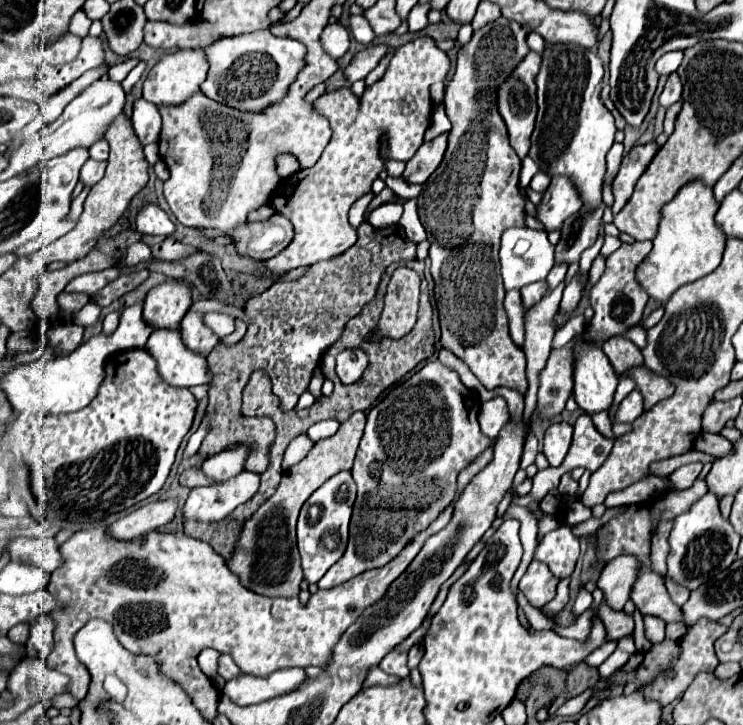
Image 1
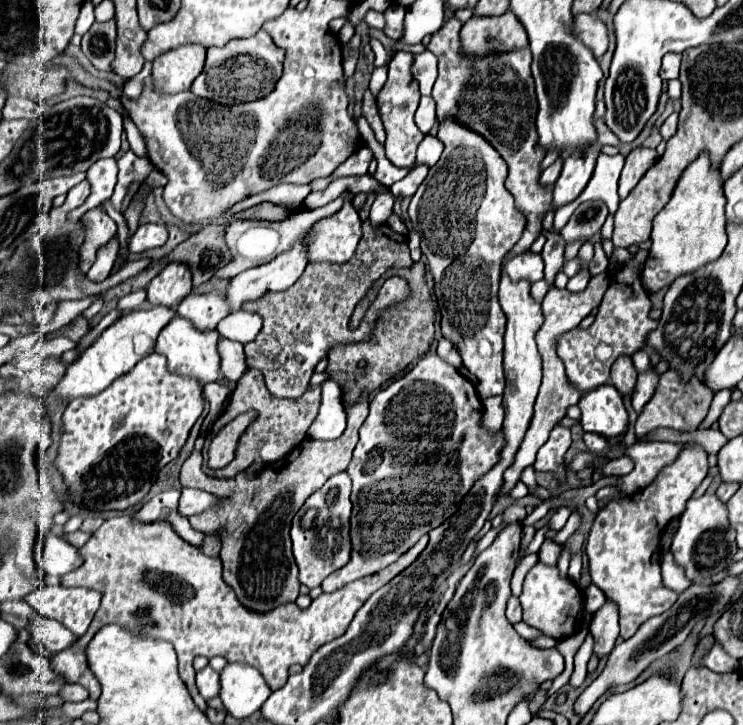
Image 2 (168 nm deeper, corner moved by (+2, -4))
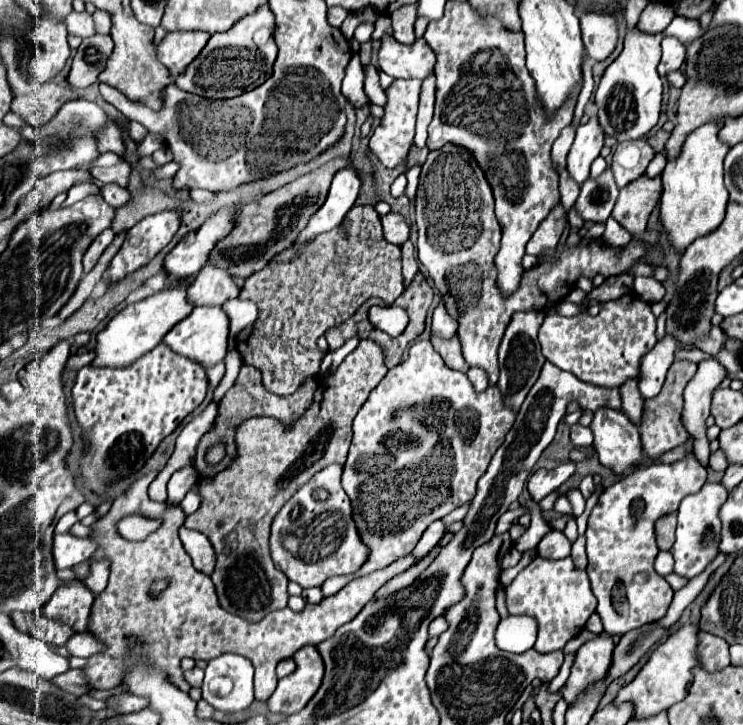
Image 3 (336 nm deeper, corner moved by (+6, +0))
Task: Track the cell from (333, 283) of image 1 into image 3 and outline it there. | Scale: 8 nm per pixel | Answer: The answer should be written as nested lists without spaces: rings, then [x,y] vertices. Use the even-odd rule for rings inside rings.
[[[354,206],[344,220],[346,226],[318,234],[314,240],[304,244],[292,260],[282,264],[268,264],[260,272],[252,274],[240,290],[240,298],[256,302],[258,320],[254,322],[252,332],[244,344],[238,346],[238,352],[244,364],[256,366],[262,372],[264,388],[274,394],[292,394],[304,382],[304,378],[318,374],[326,352],[318,348],[316,340],[326,330],[342,324],[372,296],[394,296],[396,300],[404,292],[400,248],[388,244],[382,238],[382,224],[374,206]]]

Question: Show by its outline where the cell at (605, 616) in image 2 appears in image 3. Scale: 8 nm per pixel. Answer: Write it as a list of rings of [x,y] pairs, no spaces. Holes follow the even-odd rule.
[[[600,634],[594,640],[580,646],[576,662],[572,666],[572,674],[562,688],[568,706],[576,704],[578,696],[588,686],[606,678],[612,664],[612,652],[614,652],[614,642],[606,634]]]

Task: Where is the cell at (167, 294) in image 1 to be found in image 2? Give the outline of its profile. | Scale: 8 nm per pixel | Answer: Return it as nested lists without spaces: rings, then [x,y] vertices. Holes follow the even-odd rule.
[[[168,264],[148,286],[146,304],[162,304],[176,308],[192,290],[192,276],[186,264]]]

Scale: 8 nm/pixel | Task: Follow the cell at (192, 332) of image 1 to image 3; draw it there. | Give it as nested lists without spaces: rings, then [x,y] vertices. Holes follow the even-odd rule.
[[[206,264],[194,278],[192,286],[188,288],[188,296],[194,306],[222,306],[226,300],[236,298],[240,288],[236,286],[234,278],[216,264]]]

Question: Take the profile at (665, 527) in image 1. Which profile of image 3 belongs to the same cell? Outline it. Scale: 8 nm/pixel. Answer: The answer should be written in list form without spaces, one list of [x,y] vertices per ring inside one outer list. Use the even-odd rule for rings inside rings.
[[[708,358],[698,364],[696,376],[684,388],[682,424],[690,438],[694,438],[694,454],[704,466],[709,466],[710,448],[706,438],[706,418],[710,416],[712,392],[726,378],[724,366],[716,358]]]

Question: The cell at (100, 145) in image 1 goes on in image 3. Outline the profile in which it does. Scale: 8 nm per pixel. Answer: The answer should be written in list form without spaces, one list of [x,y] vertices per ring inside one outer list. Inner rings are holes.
[[[104,184],[102,188],[102,198],[112,206],[112,208],[122,208],[130,202],[130,192],[120,188],[118,184]]]

